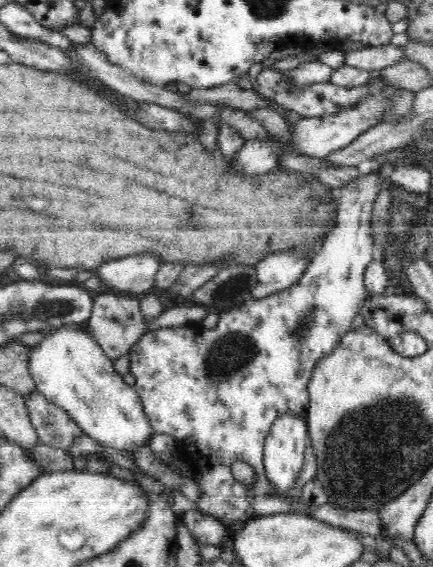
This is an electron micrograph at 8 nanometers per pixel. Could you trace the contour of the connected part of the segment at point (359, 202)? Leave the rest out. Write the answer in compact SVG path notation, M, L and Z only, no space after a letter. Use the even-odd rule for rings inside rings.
M379 172L361 174L345 188L341 187L341 198L345 198L345 210L341 210L341 230L329 238L325 254L321 254L317 262L311 262L293 286L268 298L252 298L233 310L221 312L215 328L205 328L200 324L159 328L143 335L131 347L128 355L130 372L136 380L133 387L149 419L150 428L156 434L167 434L173 438L178 458L188 464L200 488L197 508L209 517L220 518L225 526L243 523L253 516L251 498L279 494L276 486L265 477L265 439L281 414L306 412L310 403L308 382L313 368L321 358L331 354L331 350L335 350L341 338L351 330L353 318L360 313L361 305L367 299L364 275L375 256L368 220L382 190L383 177ZM235 461L247 462L255 468L257 480L253 488L247 488L233 476L232 464Z

